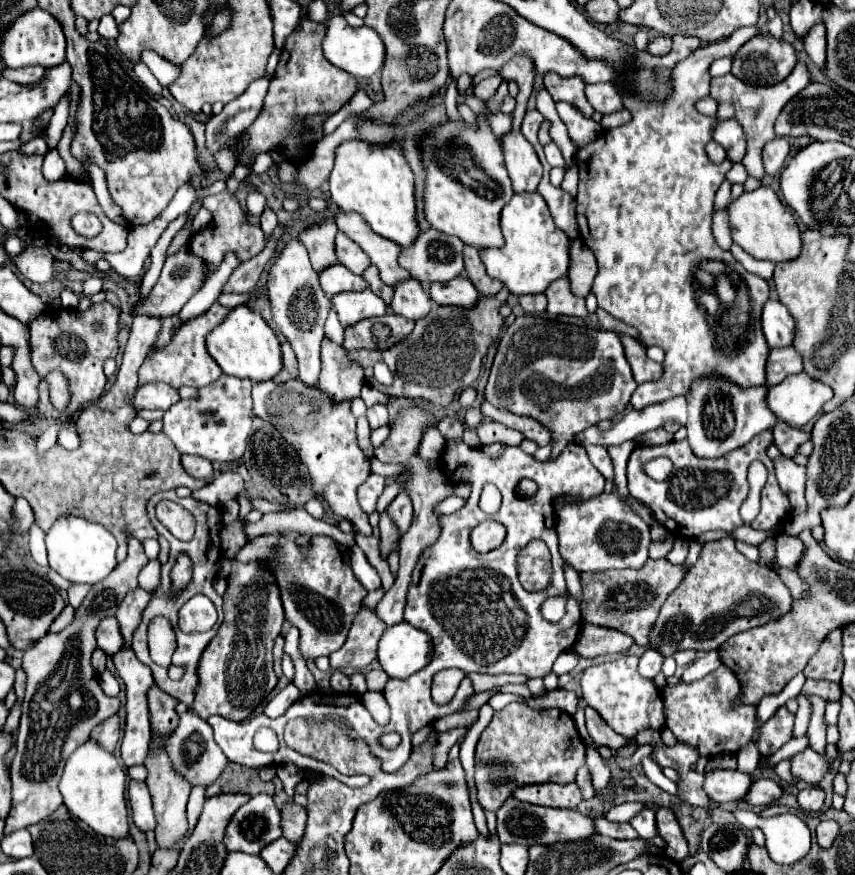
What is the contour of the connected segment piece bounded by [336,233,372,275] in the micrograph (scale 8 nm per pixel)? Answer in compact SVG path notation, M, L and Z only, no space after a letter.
M338 233L336 235L336 255L340 259L340 263L350 269L356 275L362 275L368 267L370 267L370 257L360 249L360 245L356 245L348 235Z

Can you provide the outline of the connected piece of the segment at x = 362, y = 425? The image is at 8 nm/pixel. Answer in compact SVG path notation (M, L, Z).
M360 417L358 419L358 443L360 443L360 449L364 451L364 455L368 459L372 459L372 443L370 443L370 427L368 427L368 421L366 417Z

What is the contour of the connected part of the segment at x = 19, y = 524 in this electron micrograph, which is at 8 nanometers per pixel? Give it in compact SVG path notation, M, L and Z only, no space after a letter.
M16 499L16 525L12 527L12 531L14 531L16 535L28 533L28 529L30 529L32 523L34 523L32 507L28 505L26 499Z

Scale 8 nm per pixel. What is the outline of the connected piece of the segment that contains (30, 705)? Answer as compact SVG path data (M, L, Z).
M128 541L128 557L110 573L110 577L92 585L84 603L76 611L74 621L58 635L46 635L24 651L22 669L28 675L28 683L18 731L18 753L10 767L14 799L6 817L4 835L40 823L62 805L58 781L66 759L88 739L90 731L98 723L118 711L120 701L116 697L104 695L98 683L98 675L90 665L90 655L96 649L94 631L96 623L114 615L124 595L138 587L138 573L146 563L148 557L142 543Z

